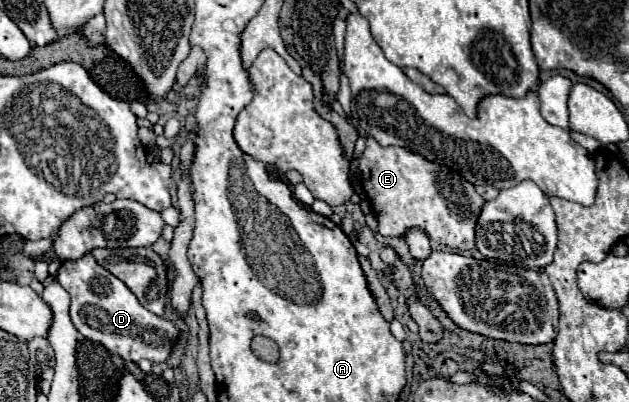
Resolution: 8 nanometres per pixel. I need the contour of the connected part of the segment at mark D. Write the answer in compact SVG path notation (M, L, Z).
M92 254L62 262L58 282L72 298L70 318L82 336L102 344L112 354L118 354L122 360L130 360L134 364L138 364L142 358L150 360L152 364L164 364L170 358L180 336L178 326L146 310L122 280L96 264Z

